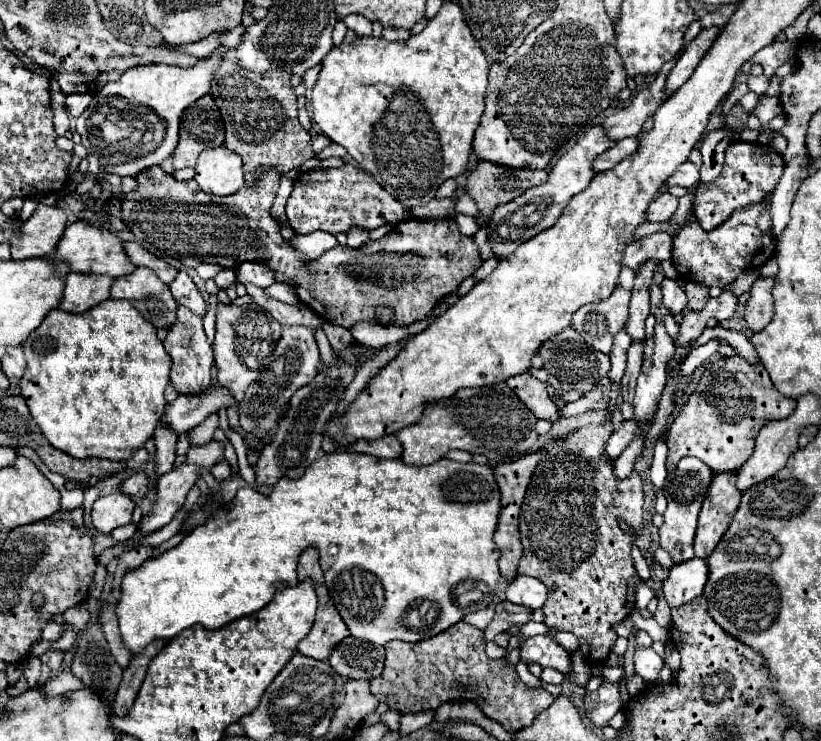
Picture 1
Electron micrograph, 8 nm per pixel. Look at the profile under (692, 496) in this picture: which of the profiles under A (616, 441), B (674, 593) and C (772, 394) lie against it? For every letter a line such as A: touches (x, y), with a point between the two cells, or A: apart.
A: apart
B: touches (686, 560)
C: touches (696, 458)

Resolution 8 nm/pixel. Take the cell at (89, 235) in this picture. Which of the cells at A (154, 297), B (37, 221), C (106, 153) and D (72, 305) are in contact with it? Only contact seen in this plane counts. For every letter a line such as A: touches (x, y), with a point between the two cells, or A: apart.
A: touches (125, 274)
B: touches (57, 242)
C: apart
D: touches (93, 273)

